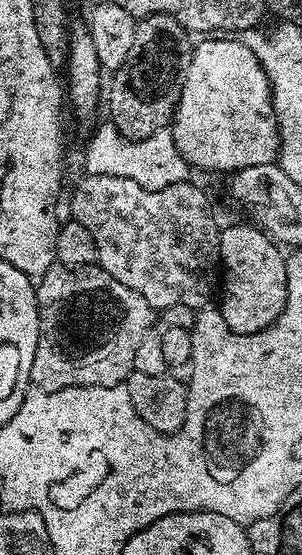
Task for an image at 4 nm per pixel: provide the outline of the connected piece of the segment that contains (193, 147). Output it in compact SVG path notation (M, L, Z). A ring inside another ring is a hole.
M205 39L202 45L198 44L196 48L193 50L193 54L191 55L191 63L187 67L187 75L185 76L185 82L183 83L183 91L179 95L179 103L177 104L177 110L173 112L173 120L171 122L171 132L173 134L173 138L175 139L175 143L179 147L179 151L181 152L182 162L194 165L197 169L219 169L221 171L236 171L242 169L243 167L255 167L256 165L271 165L274 164L278 160L279 150L281 147L281 134L277 131L277 116L275 115L275 111L273 110L273 88L269 86L269 80L267 79L267 75L263 71L263 67L259 63L259 59L252 53L249 48L247 48L240 39L229 39L233 41L217 41L221 39Z

